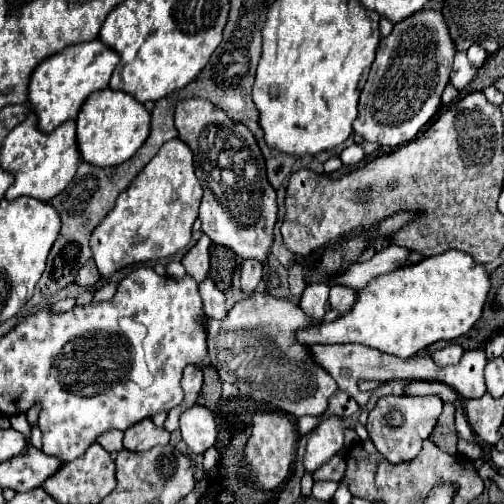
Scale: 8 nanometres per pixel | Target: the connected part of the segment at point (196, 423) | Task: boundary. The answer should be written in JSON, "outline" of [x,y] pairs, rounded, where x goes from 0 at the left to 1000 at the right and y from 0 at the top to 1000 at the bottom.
{"outline":[[[385,802],[357,825],[357,857],[377,897],[405,901],[429,877],[429,829],[413,810]]]}

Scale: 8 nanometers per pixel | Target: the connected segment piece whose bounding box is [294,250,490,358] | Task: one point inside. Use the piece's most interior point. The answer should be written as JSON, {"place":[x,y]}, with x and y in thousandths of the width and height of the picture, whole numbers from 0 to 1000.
{"place":[873,591]}

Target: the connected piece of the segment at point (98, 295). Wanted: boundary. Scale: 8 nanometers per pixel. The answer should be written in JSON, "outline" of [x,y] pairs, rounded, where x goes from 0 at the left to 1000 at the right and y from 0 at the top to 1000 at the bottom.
{"outline":[[[212,562],[188,581],[185,595],[190,599],[200,599],[222,593],[232,575],[232,569],[234,562]]]}

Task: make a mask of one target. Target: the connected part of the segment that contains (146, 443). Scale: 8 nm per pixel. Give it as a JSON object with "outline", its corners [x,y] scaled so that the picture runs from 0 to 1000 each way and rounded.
{"outline":[[[278,833],[266,849],[246,857],[246,889],[262,897],[286,897],[306,885],[329,885],[337,873],[337,857],[313,849],[302,833]]]}

